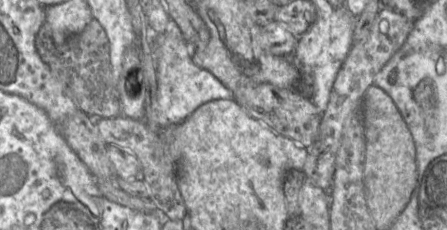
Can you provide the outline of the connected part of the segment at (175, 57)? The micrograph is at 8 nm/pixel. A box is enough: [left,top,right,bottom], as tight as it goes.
[145,27,233,127]

